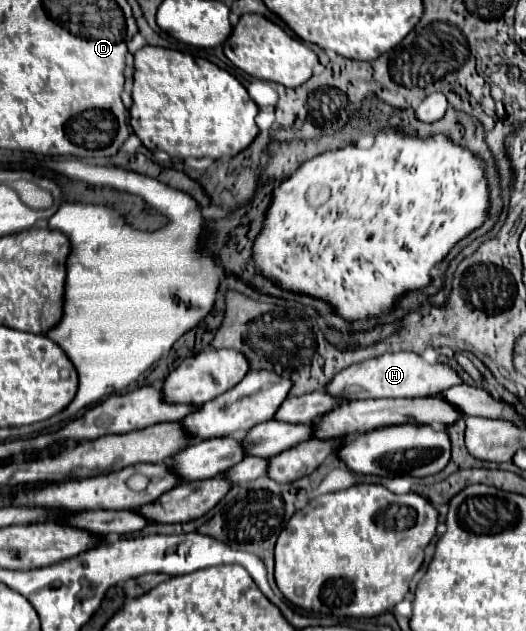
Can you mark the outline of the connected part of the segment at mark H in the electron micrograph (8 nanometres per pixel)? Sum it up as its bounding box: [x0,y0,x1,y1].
[326,353,462,401]

